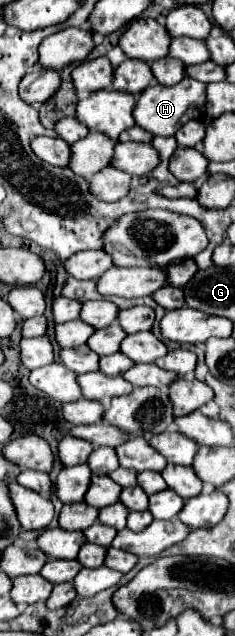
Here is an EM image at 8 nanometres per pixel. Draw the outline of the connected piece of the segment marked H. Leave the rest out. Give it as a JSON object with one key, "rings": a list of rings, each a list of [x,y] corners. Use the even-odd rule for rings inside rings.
{"rings":[[[183,78],[177,86],[149,86],[141,92],[135,106],[135,124],[149,130],[155,136],[173,136],[189,118],[199,118],[205,114],[205,88],[207,84],[195,78]]]}

